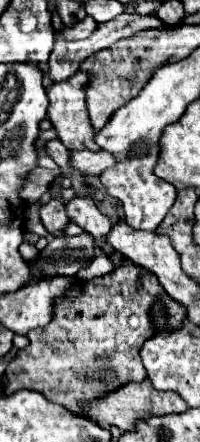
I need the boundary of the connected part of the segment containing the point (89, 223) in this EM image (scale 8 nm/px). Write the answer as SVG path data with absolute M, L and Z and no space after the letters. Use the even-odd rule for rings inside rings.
M74 197L72 201L66 203L66 209L68 209L68 215L70 219L82 227L84 231L88 231L90 235L94 235L96 239L96 247L106 255L106 257L112 257L116 253L116 249L112 249L110 243L104 243L104 237L110 233L112 229L112 221L102 215L94 203L92 197Z

